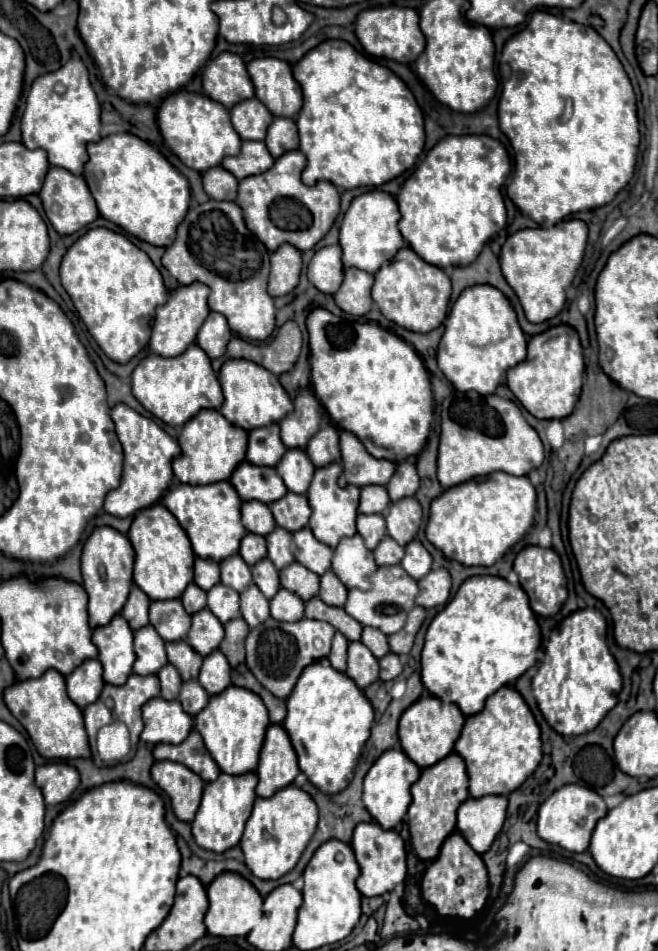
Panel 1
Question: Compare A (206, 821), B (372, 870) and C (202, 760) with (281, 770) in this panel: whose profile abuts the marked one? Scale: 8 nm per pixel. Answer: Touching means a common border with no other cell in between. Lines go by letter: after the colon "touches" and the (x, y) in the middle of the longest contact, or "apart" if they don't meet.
A: touches (257, 784)
B: apart
C: apart

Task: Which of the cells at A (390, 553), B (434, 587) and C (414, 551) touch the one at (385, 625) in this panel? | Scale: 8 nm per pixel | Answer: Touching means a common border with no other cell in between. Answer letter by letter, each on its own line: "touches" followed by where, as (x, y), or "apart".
A: touches (388, 564)
B: touches (418, 593)
C: touches (408, 573)

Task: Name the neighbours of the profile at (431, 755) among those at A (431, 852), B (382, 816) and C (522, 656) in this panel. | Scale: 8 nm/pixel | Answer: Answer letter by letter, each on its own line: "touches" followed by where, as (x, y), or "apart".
A: touches (438, 760)
B: touches (410, 758)
C: touches (438, 697)

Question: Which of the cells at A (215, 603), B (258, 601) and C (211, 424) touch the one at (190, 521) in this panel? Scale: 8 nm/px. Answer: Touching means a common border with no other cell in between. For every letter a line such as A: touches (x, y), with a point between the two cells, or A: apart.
A: apart
B: apart
C: touches (201, 484)

